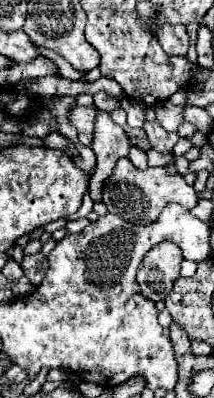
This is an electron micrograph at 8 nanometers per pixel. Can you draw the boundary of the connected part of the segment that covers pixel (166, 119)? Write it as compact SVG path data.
M169 100L159 104L157 106L159 124L169 132L177 132L177 128L183 124L183 110L185 110L185 106L175 106Z

